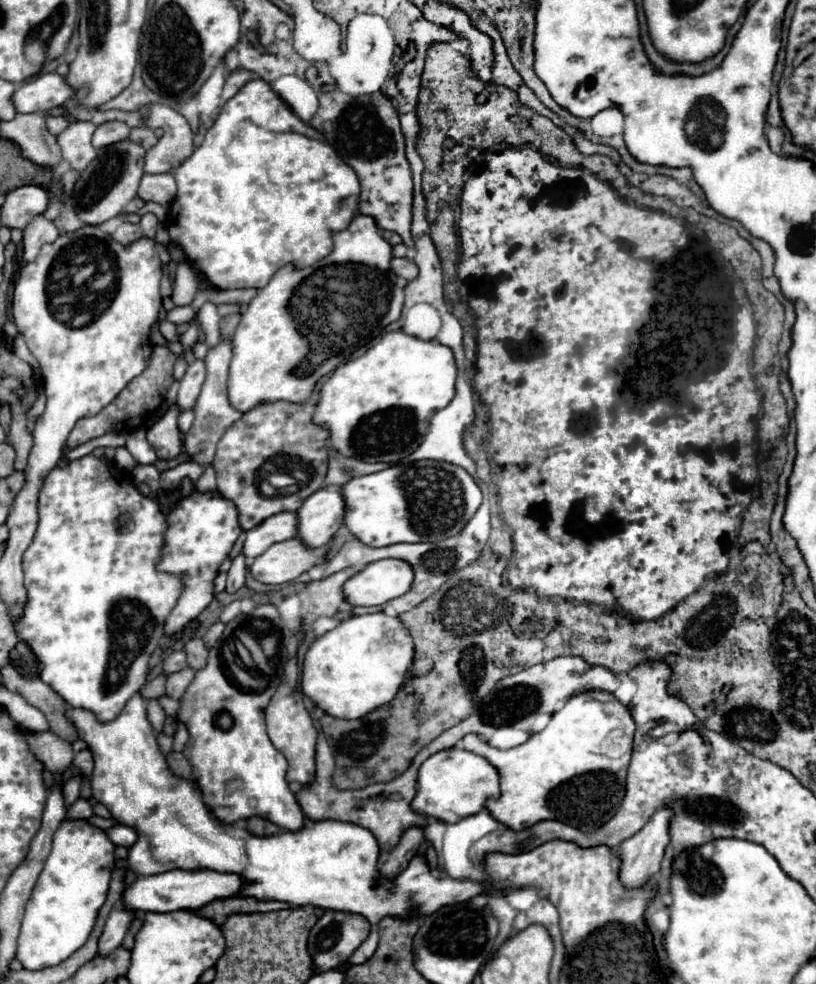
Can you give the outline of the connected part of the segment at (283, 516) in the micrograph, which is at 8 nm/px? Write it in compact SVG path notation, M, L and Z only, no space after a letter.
M280 512L246 532L246 542L244 542L242 554L246 558L256 558L256 556L260 556L260 552L268 550L272 544L290 540L294 536L296 536L296 514Z

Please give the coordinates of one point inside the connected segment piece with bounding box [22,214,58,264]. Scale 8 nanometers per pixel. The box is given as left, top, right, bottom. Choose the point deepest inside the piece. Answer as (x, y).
(40, 231)

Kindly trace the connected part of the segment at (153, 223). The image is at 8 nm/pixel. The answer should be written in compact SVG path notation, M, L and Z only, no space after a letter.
M144 214L140 218L140 228L142 228L142 234L144 238L154 238L156 236L156 228L158 228L158 218L154 214Z

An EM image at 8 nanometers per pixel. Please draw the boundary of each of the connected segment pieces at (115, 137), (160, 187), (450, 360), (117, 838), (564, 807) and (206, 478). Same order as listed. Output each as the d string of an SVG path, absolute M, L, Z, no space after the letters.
M104 122L96 128L92 136L92 146L94 148L106 148L108 144L116 144L120 140L128 138L130 128L124 122Z
M172 172L162 174L144 174L138 188L138 198L144 202L158 202L162 206L170 206L176 194L176 182Z
M386 332L364 348L358 348L358 352L354 352L346 364L340 364L332 372L332 376L320 388L320 400L312 420L328 428L328 444L342 456L362 462L396 464L418 448L428 430L430 418L450 404L454 398L454 380L456 364L448 346L442 346L436 340L420 340L404 332Z
M124 824L112 826L110 830L106 830L106 834L108 834L108 838L112 840L112 844L116 844L116 846L126 846L126 848L130 848L130 846L136 842L136 838L138 838L136 830L130 828L130 826L124 826Z
M588 692L572 696L562 710L552 714L544 730L532 734L516 748L492 748L476 734L464 736L460 744L464 750L486 758L498 770L500 796L488 798L484 808L500 824L518 832L540 820L562 820L592 832L606 824L622 804L632 738L634 720L628 708L608 692Z
M206 466L204 474L200 480L196 480L196 490L198 492L212 492L216 488L216 474L214 474L214 468L212 466Z

